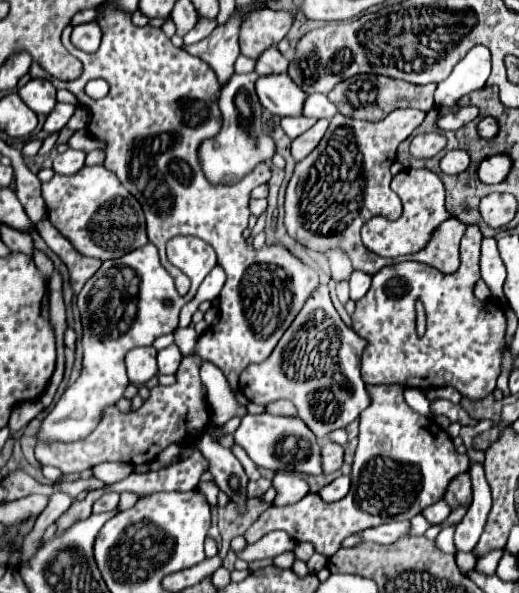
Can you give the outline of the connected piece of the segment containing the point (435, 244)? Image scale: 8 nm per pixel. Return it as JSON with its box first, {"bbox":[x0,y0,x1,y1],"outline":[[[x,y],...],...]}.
{"bbox":[407,218,465,272],"outline":[[[457,218],[447,220],[439,226],[439,234],[423,248],[423,252],[407,256],[407,260],[417,260],[427,266],[433,266],[441,272],[455,272],[459,268],[459,240],[463,236],[465,224]]]}

